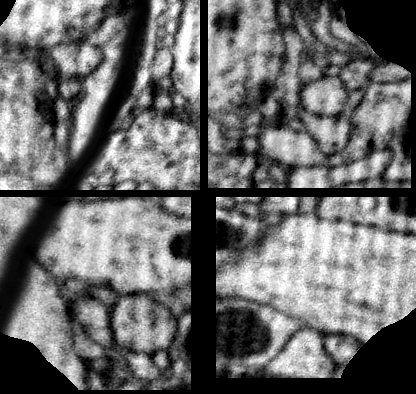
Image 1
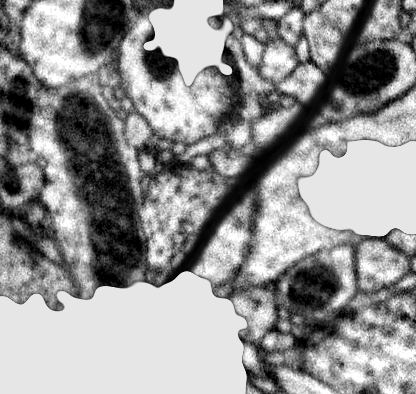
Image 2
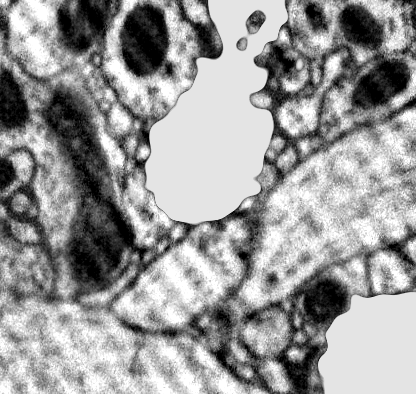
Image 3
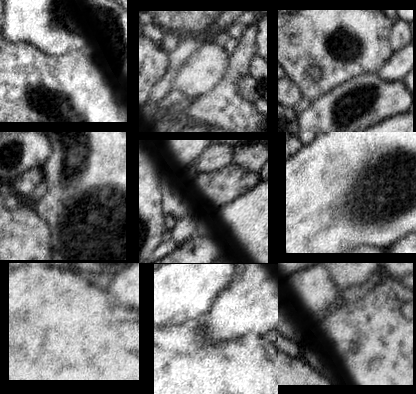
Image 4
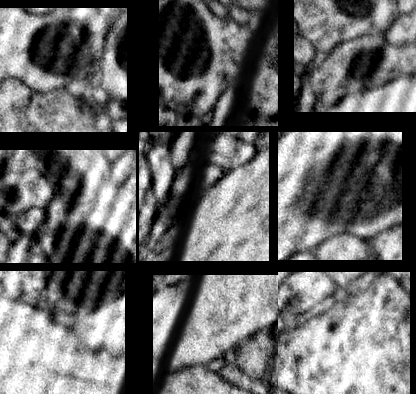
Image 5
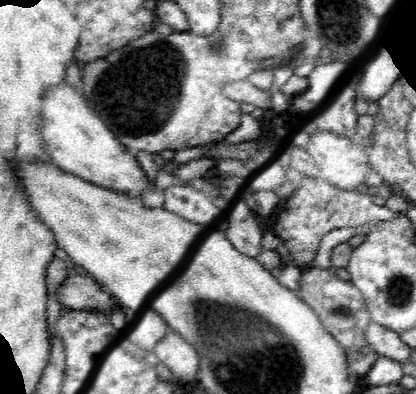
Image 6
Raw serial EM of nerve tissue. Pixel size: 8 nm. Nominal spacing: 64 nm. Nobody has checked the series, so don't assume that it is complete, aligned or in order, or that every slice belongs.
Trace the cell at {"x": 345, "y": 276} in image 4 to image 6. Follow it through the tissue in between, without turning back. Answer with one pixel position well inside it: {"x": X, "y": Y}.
{"x": 182, "y": 361}

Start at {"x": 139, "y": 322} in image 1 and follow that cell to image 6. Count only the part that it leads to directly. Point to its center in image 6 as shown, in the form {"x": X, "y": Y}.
{"x": 79, "y": 293}

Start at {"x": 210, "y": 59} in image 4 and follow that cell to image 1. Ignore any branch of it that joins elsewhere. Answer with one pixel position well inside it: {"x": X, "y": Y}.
{"x": 326, "y": 98}

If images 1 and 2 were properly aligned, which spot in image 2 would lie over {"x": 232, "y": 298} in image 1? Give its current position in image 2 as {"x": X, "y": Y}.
{"x": 292, "y": 262}

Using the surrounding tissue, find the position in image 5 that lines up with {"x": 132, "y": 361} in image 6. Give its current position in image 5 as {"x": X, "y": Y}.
{"x": 332, "y": 306}

